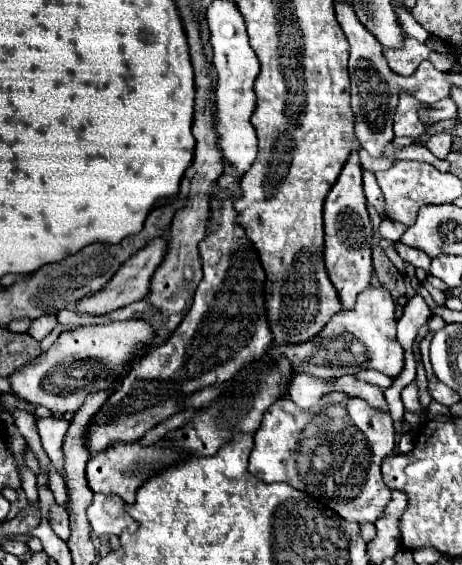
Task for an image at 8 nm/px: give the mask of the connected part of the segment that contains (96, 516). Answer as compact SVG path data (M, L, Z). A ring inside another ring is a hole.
M94 494L94 502L88 508L88 522L92 526L92 534L116 534L120 536L124 530L134 532L138 524L124 508L124 500L118 496Z

